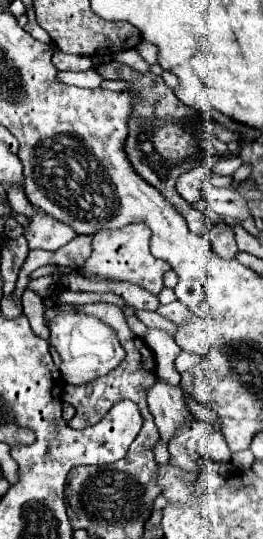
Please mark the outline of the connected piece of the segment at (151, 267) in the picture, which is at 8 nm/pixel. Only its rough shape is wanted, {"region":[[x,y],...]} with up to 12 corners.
{"region":[[150,228],[94,234],[86,270],[158,294],[170,264],[150,254]]}

